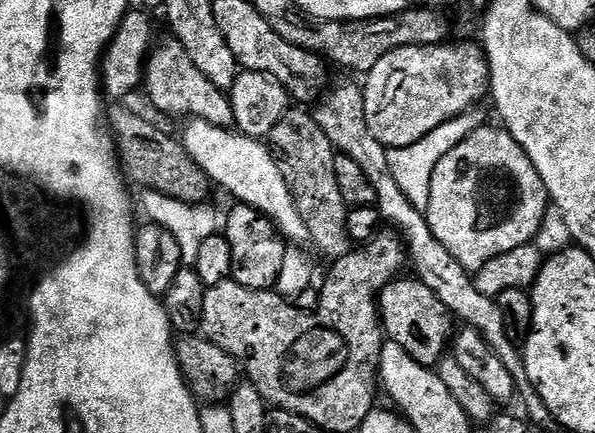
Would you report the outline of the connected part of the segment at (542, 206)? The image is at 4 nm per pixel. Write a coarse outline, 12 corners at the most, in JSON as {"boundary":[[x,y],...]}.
{"boundary":[[503,127],[438,162],[426,213],[473,274],[533,243],[546,186]]}

